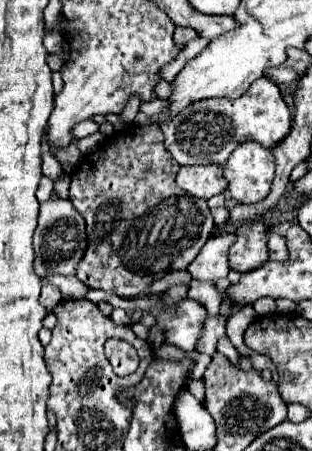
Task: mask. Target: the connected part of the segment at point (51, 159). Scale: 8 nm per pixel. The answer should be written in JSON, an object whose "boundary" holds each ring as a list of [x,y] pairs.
{"boundary":[[[44,133],[41,142],[41,151],[42,151],[42,173],[45,176],[49,176],[51,180],[55,180],[61,172],[65,172],[63,168],[61,168],[61,164],[55,160],[55,156],[51,156],[49,154],[49,145],[47,143],[48,136],[47,133]]]}

